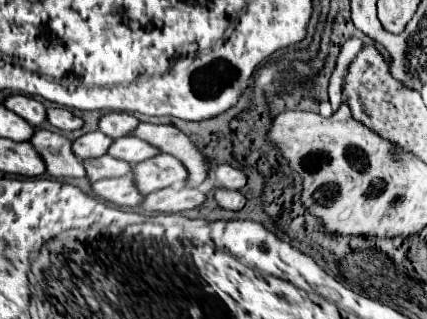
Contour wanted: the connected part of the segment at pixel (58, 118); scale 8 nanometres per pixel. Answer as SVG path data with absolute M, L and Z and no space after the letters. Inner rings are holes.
M51 107L51 109L47 109L47 123L51 123L57 129L63 129L63 131L73 131L83 125L83 119L73 115L65 107Z

